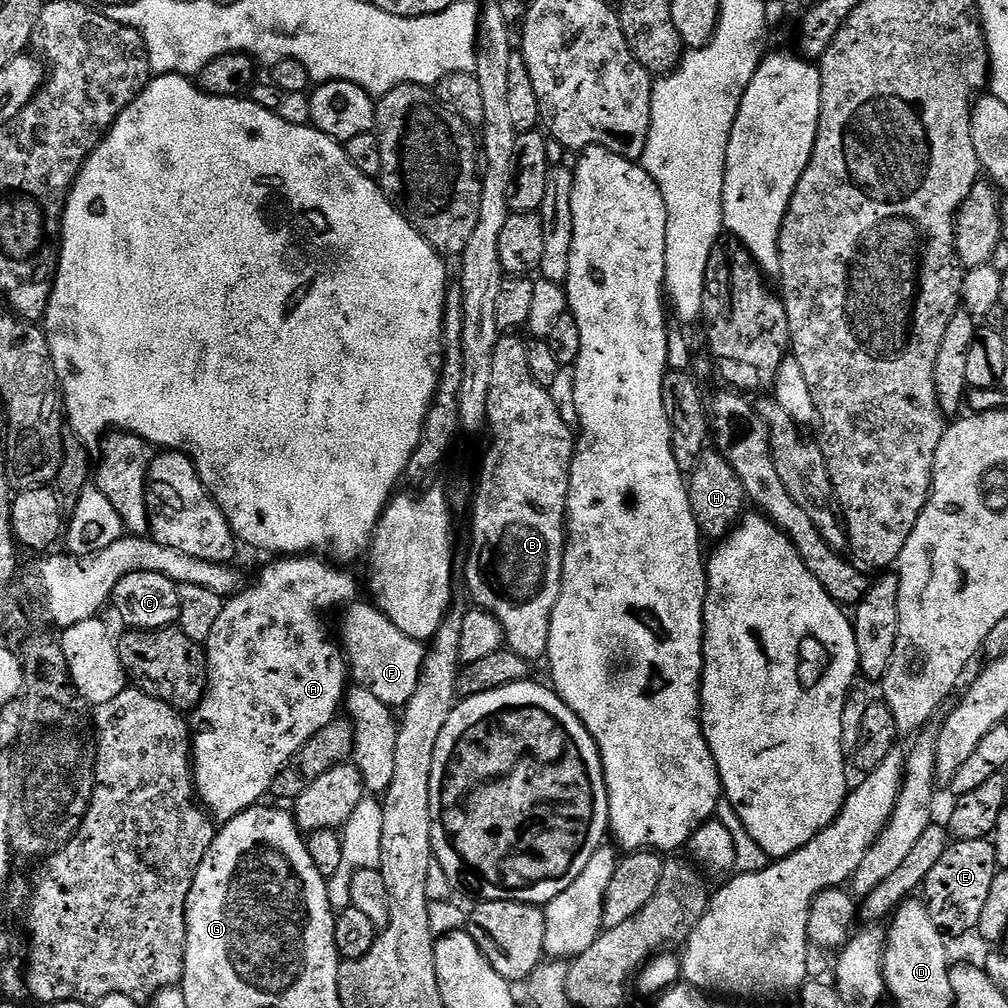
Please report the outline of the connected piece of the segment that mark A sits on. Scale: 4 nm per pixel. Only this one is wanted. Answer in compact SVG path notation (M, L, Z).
M301 554L298 556L286 556L276 558L273 564L268 564L256 576L252 585L241 587L235 596L225 599L222 614L218 614L218 622L214 622L214 630L210 630L210 638L206 641L206 687L204 695L200 697L190 716L190 739L192 741L192 779L194 781L194 792L199 803L206 809L207 815L213 821L227 822L242 814L248 808L257 807L265 795L269 795L274 778L290 762L290 758L299 748L318 730L322 730L332 720L337 719L342 705L345 703L346 685L350 680L350 669L346 663L346 657L338 647L335 639L328 640L328 632L320 625L320 612L328 612L331 608L337 610L353 603L356 596L356 580L347 572L347 567L337 566L327 559L316 554Z

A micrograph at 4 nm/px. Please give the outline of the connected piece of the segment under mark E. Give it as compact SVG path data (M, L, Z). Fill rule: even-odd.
M991 839L949 843L946 854L942 854L922 885L922 900L927 905L934 926L949 937L975 933L980 927L982 909L986 907L986 898L997 871L996 846Z

